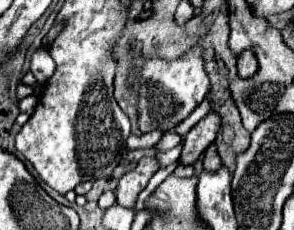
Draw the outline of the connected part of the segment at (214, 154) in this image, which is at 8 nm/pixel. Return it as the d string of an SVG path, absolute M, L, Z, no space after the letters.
M210 144L208 150L204 152L204 170L216 170L218 166L222 166L222 162L220 162L216 144Z

